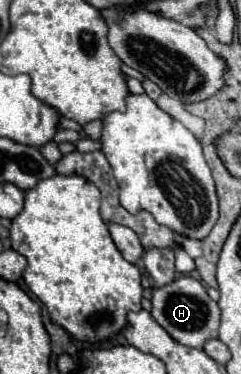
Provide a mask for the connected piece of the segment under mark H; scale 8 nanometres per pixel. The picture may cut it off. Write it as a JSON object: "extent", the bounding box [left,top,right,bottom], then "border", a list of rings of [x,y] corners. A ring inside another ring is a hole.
{"extent":[152,275,220,347],"border":[[[182,275],[176,281],[152,289],[152,317],[174,337],[178,343],[188,345],[188,347],[198,347],[212,339],[218,337],[218,325],[220,325],[220,307],[216,301],[212,301],[204,289],[204,285],[190,277]]]}

